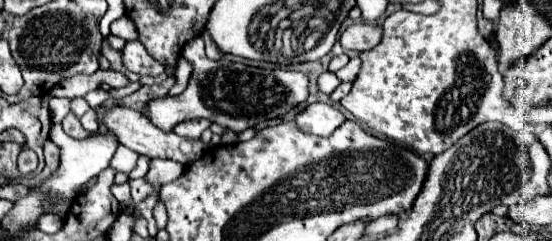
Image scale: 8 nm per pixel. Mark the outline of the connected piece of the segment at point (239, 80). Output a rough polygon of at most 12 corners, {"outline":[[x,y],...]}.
{"outline":[[183,47],[187,89],[151,101],[163,131],[209,119],[241,133],[309,97],[301,71],[217,67]]}

